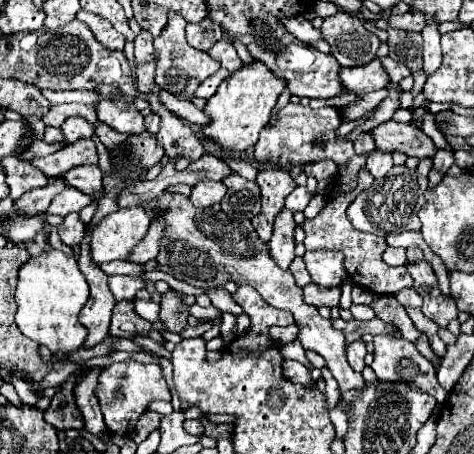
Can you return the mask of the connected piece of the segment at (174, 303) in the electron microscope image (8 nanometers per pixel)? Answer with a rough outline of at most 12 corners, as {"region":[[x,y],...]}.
{"region":[[176,290],[162,294],[160,320],[168,332],[188,322],[188,306]]}

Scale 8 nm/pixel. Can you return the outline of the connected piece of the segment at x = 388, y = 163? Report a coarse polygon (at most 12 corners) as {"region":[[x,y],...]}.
{"region":[[372,152],[366,162],[374,178],[386,176],[394,164],[392,154]]}

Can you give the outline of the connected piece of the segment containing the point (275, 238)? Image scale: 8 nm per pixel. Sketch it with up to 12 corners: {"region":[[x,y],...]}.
{"region":[[292,212],[274,220],[270,256],[282,270],[294,260]]}

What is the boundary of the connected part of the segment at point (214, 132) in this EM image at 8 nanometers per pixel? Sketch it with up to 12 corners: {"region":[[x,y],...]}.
{"region":[[264,64],[206,100],[202,134],[228,152],[256,144],[284,88]]}

